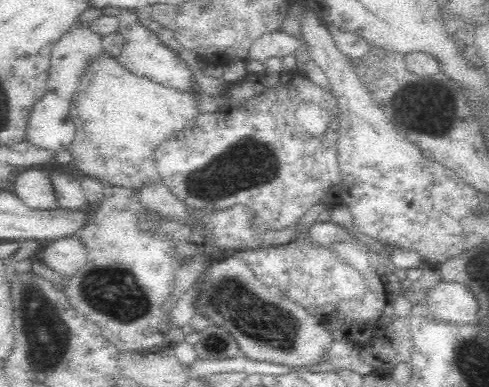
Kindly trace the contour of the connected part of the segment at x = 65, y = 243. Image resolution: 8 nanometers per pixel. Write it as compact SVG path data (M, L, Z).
M77 237L46 242L37 248L37 252L36 263L66 279L80 271L86 261L84 246Z

